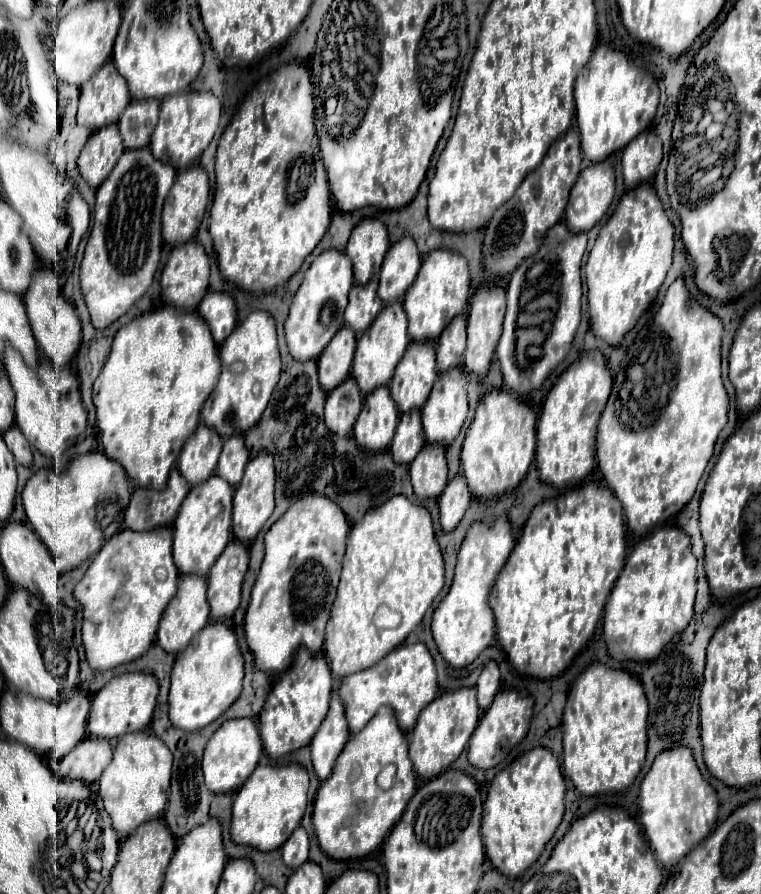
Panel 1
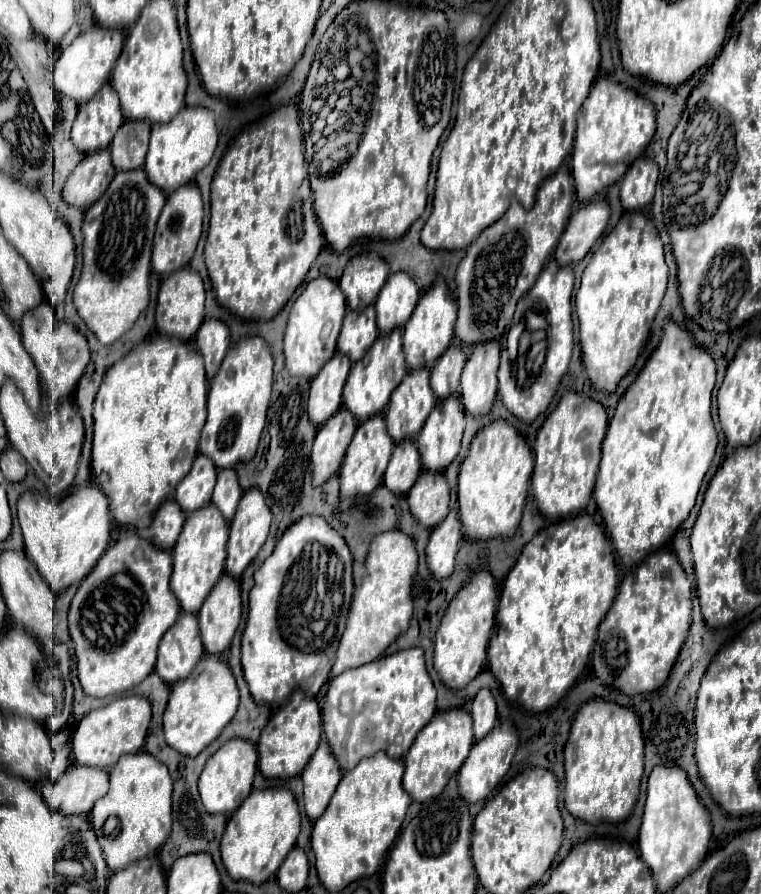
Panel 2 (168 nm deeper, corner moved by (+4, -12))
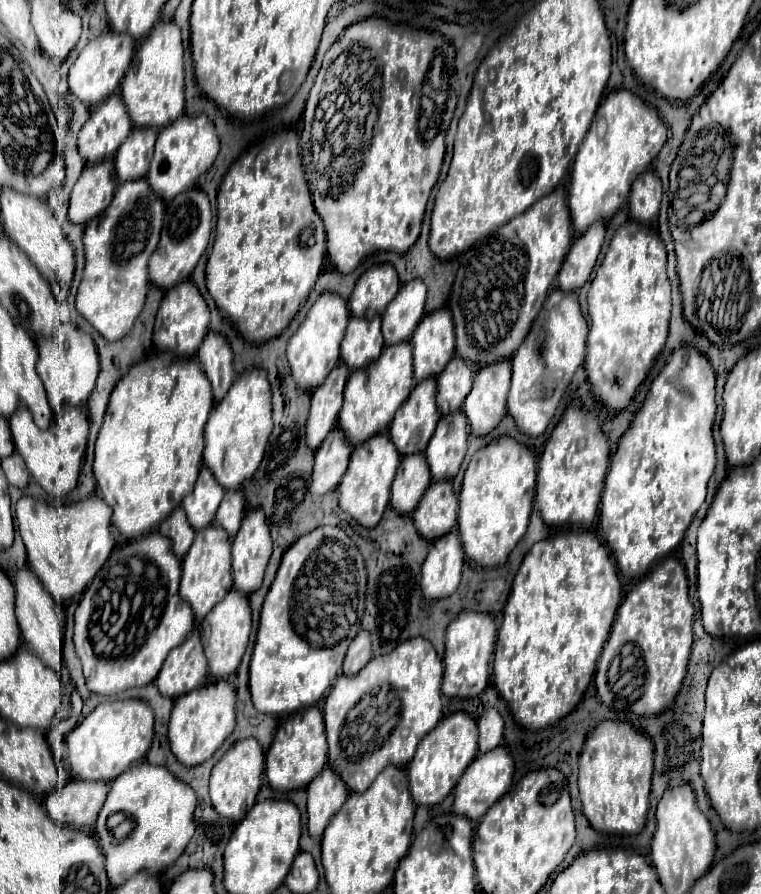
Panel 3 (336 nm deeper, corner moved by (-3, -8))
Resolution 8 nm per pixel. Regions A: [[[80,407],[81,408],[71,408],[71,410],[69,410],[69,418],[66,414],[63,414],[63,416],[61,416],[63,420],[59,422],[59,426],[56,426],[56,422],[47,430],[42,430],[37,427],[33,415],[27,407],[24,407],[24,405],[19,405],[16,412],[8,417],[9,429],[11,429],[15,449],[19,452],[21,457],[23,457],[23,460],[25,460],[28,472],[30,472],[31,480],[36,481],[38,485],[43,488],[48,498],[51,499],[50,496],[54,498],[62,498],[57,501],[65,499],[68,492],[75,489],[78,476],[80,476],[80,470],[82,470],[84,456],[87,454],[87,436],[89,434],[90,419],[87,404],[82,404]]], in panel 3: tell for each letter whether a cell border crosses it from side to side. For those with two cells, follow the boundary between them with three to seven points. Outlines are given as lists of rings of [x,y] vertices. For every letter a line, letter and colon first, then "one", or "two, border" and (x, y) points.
A: one

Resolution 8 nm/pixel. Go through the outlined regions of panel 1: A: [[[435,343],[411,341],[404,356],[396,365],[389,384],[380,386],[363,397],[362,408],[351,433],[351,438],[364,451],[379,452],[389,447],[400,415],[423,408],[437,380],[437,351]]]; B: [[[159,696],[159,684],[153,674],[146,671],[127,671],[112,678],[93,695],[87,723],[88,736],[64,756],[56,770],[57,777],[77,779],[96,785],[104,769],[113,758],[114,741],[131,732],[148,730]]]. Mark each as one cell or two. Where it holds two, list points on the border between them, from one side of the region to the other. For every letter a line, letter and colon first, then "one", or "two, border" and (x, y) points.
A: two, border (387, 385), (392, 401), (402, 413)
B: two, border (87, 736), (109, 738), (113, 741)

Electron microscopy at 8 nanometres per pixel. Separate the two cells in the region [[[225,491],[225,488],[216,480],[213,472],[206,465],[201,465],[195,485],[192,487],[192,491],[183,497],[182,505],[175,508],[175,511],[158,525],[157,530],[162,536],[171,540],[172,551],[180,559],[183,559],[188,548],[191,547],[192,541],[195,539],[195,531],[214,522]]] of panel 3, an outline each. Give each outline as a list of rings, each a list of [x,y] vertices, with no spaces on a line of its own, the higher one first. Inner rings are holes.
[[[201,465],[192,491],[182,501],[185,515],[195,531],[214,522],[225,491],[213,472],[206,465]]]
[[[182,505],[175,508],[175,511],[158,525],[157,530],[171,540],[172,551],[180,559],[187,554],[195,539],[195,530],[191,527]]]

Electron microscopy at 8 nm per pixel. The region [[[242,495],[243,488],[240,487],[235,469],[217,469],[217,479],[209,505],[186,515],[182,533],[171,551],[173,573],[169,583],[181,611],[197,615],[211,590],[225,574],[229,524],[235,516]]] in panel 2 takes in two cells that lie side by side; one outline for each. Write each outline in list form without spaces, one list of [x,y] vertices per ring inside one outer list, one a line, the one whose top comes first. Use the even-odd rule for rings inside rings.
[[[217,469],[217,479],[211,496],[211,503],[220,511],[227,525],[231,524],[243,495],[235,469]]]
[[[211,502],[199,511],[186,515],[182,533],[171,551],[173,573],[169,583],[181,611],[197,615],[211,594],[211,590],[225,574],[228,540],[229,525]]]

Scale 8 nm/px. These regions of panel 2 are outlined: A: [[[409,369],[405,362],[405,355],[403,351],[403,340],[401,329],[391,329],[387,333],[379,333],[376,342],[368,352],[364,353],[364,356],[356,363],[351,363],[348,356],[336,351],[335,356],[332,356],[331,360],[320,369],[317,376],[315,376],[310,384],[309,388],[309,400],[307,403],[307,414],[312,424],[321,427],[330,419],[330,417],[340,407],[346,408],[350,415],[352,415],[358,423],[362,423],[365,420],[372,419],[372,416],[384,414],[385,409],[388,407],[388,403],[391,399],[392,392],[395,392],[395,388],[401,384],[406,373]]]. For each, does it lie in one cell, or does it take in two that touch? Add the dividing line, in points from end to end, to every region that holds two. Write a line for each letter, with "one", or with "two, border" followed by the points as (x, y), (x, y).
A: two, border (352, 364), (342, 389), (342, 406)

